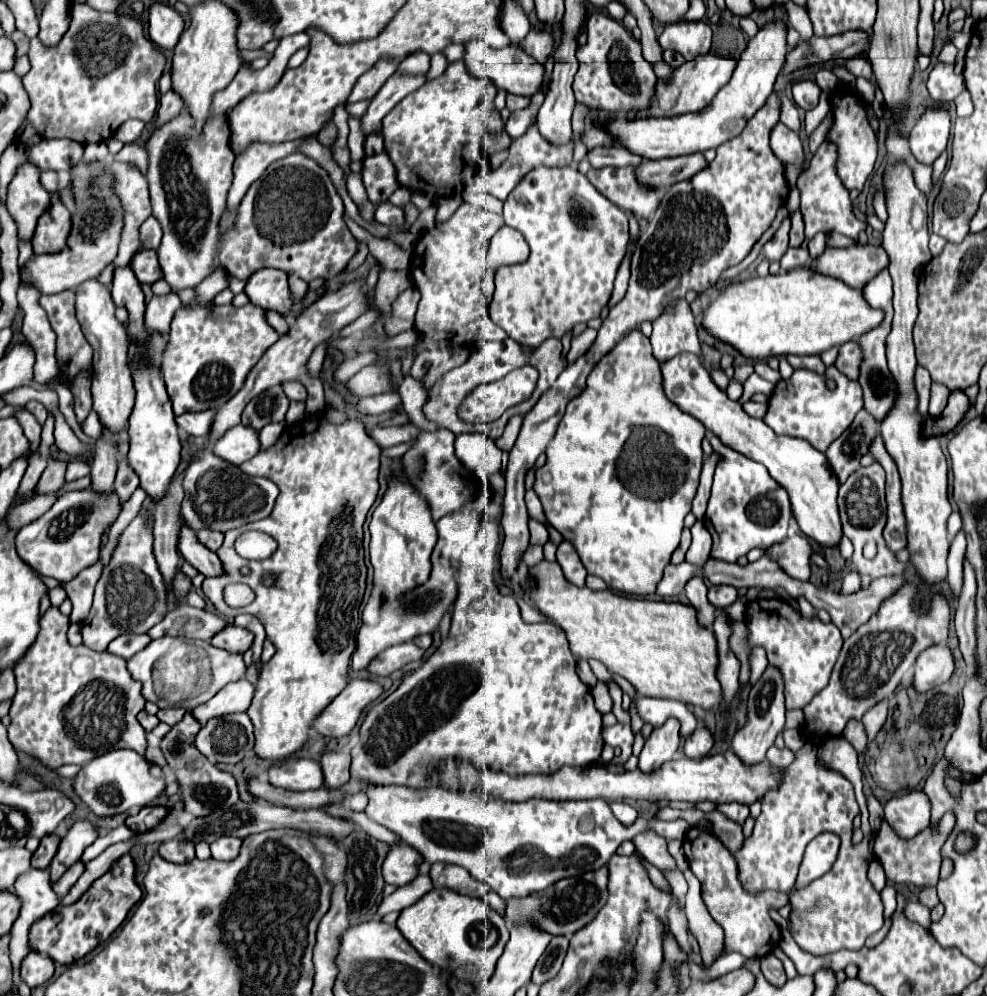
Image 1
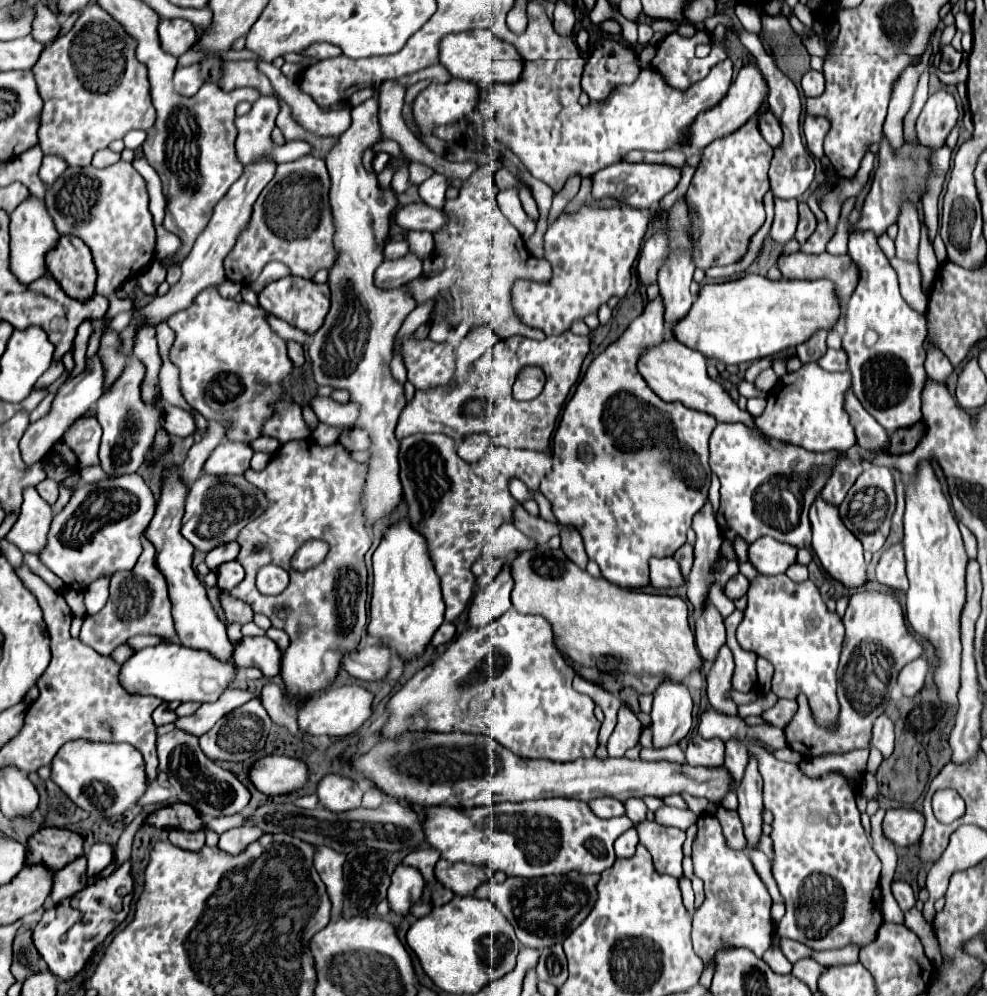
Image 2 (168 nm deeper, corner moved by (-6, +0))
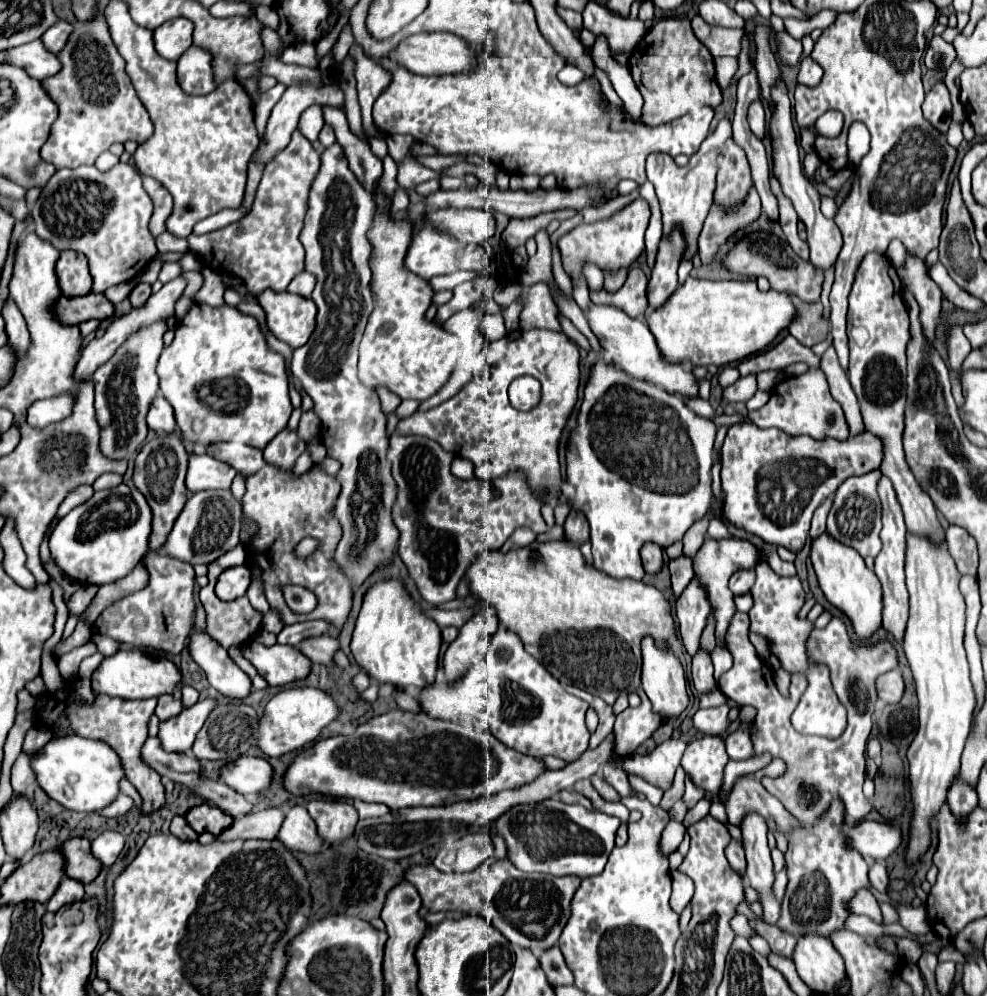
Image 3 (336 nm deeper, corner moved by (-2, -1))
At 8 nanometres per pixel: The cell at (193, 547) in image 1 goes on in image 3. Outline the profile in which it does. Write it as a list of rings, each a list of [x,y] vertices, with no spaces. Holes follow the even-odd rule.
[[[235,566],[227,568],[217,580],[217,596],[221,600],[235,600],[245,596],[251,584],[251,570],[249,566]]]

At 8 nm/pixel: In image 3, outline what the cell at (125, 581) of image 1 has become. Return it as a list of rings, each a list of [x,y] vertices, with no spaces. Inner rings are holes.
[[[149,552],[145,556],[149,570],[149,586],[147,590],[139,590],[139,594],[131,594],[131,598],[123,598],[123,602],[115,602],[111,610],[105,610],[95,622],[93,630],[99,634],[107,634],[121,644],[131,644],[135,648],[151,648],[161,652],[179,654],[193,630],[195,618],[195,602],[193,602],[193,584],[195,572],[193,566],[181,560],[175,560],[165,554]]]

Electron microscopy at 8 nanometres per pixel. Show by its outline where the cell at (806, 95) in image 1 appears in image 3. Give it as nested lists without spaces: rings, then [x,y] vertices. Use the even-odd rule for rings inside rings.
[[[809,56],[801,62],[799,66],[799,84],[805,84],[805,86],[817,86],[819,80],[823,76],[823,68]]]

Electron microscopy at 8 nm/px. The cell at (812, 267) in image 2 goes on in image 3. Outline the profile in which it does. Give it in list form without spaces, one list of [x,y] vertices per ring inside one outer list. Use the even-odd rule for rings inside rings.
[[[763,230],[747,232],[743,238],[739,238],[721,256],[721,264],[723,264],[725,270],[735,272],[735,274],[743,274],[747,278],[765,276],[773,290],[785,292],[785,294],[789,294],[793,298],[799,298],[803,302],[817,302],[819,300],[821,284],[823,284],[823,272],[819,268],[811,266],[811,262],[803,262],[791,250],[791,246],[783,238],[775,236],[773,232],[763,232]]]

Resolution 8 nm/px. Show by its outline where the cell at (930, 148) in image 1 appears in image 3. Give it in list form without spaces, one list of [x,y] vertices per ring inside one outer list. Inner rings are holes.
[[[937,82],[931,92],[925,96],[923,114],[939,132],[947,132],[951,124],[951,100],[945,82]]]

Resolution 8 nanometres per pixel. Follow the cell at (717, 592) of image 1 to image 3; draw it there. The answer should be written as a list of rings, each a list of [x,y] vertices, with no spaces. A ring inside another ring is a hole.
[[[739,570],[729,580],[729,588],[733,594],[747,594],[753,584],[755,584],[755,570]]]

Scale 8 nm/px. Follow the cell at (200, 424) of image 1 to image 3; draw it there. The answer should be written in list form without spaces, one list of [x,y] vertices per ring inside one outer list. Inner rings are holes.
[[[157,394],[149,406],[147,412],[147,426],[151,430],[161,430],[161,432],[175,432],[175,418],[171,414],[171,406],[167,404],[167,400]]]

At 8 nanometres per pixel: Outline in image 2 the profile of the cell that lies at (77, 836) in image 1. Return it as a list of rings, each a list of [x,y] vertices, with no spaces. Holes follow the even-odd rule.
[[[77,857],[71,861],[65,869],[57,871],[53,875],[53,889],[51,889],[51,899],[59,903],[65,897],[75,895],[85,887],[85,857]]]

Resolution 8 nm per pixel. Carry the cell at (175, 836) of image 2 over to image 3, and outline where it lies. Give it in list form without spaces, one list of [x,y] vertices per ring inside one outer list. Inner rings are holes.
[[[175,816],[171,822],[171,834],[175,834],[181,840],[197,840],[197,832],[187,824],[183,816]]]

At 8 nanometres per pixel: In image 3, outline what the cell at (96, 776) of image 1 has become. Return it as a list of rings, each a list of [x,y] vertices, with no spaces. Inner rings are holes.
[[[77,734],[49,740],[31,758],[31,768],[45,794],[63,808],[75,812],[97,812],[109,806],[119,794],[119,780],[125,776],[119,756],[105,742],[81,738]]]

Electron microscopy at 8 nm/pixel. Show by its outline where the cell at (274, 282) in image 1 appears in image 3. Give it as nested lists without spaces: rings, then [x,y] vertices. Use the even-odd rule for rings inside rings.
[[[265,290],[257,300],[263,306],[267,326],[277,340],[289,344],[293,350],[301,348],[309,340],[317,314],[313,300],[289,292],[275,294],[273,290]]]

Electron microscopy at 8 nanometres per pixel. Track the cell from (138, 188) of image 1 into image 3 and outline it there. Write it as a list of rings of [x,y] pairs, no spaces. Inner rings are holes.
[[[119,162],[109,172],[99,172],[95,166],[57,170],[41,190],[31,216],[35,234],[41,240],[59,252],[75,250],[85,254],[93,276],[93,290],[105,292],[109,286],[135,278],[155,258],[155,238],[147,228],[151,210],[153,204],[143,190],[141,174],[133,164]],[[79,180],[83,180],[85,186],[79,186]]]

